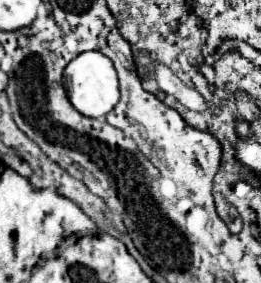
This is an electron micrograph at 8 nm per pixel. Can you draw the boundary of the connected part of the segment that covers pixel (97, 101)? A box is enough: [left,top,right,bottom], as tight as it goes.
[64,51,120,117]

